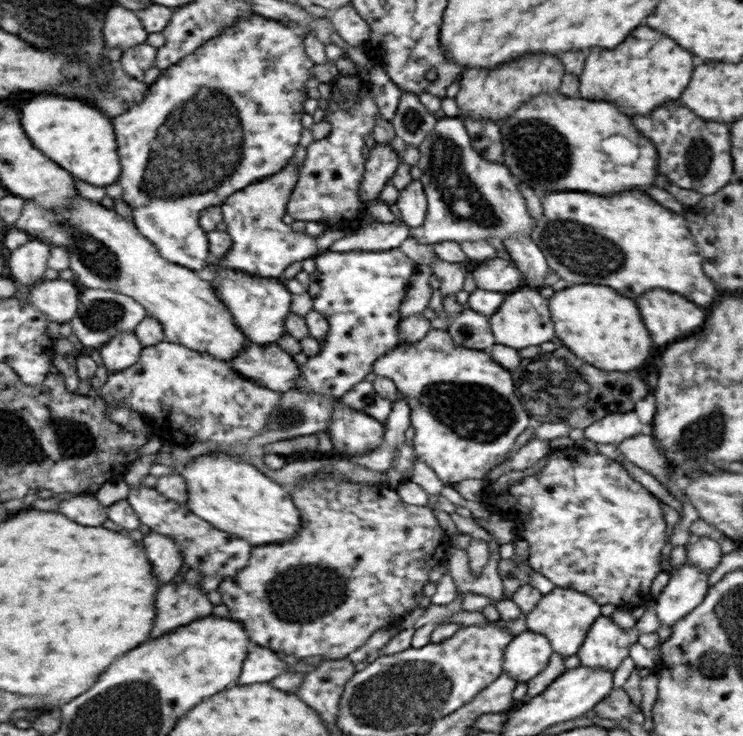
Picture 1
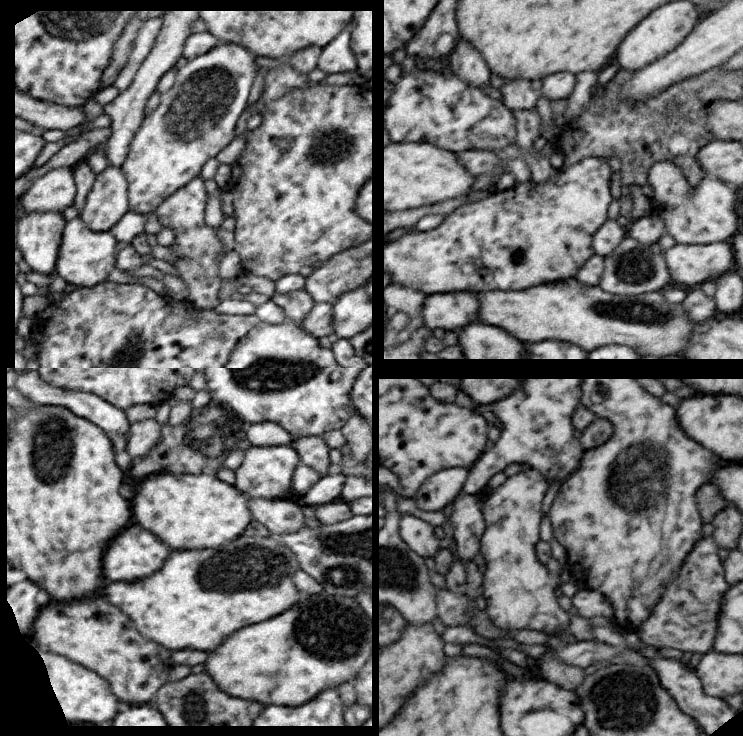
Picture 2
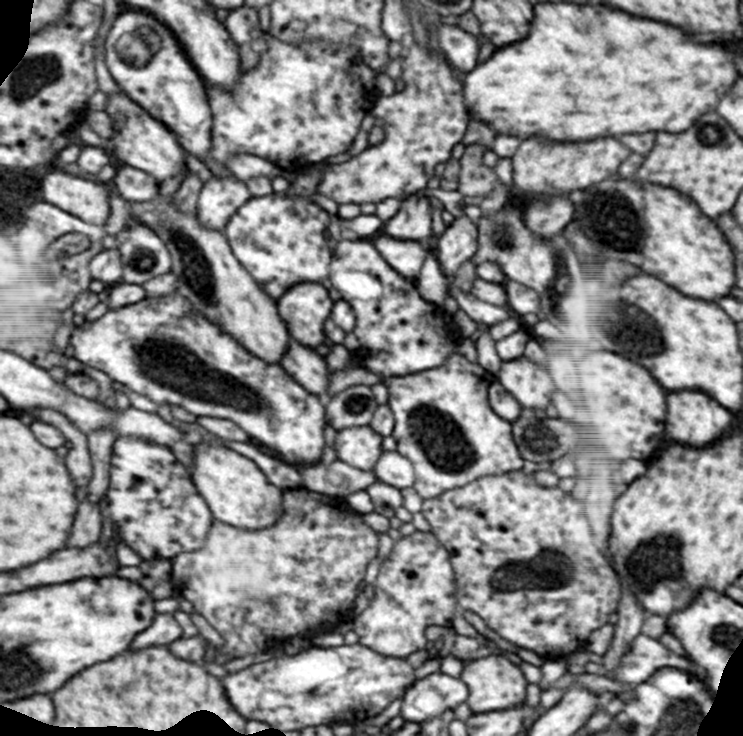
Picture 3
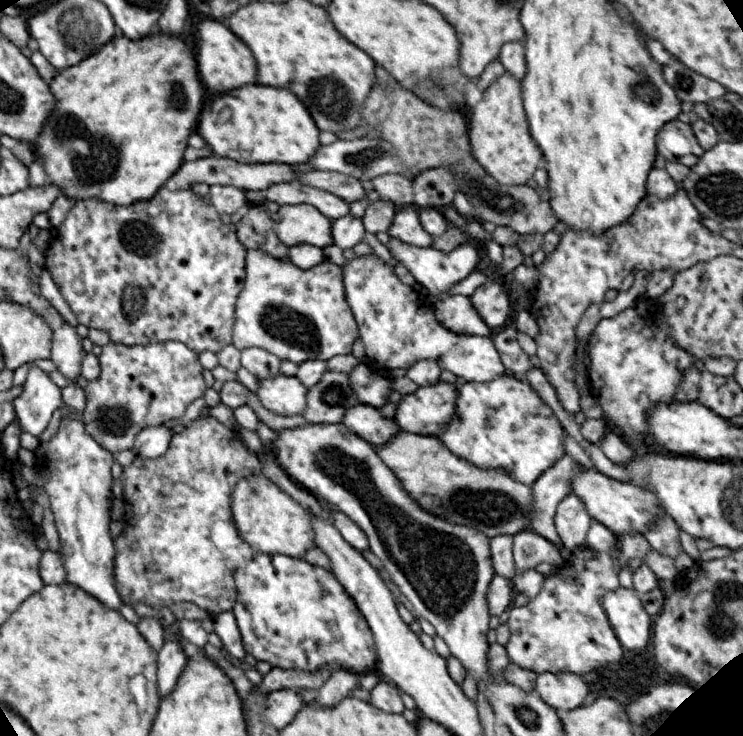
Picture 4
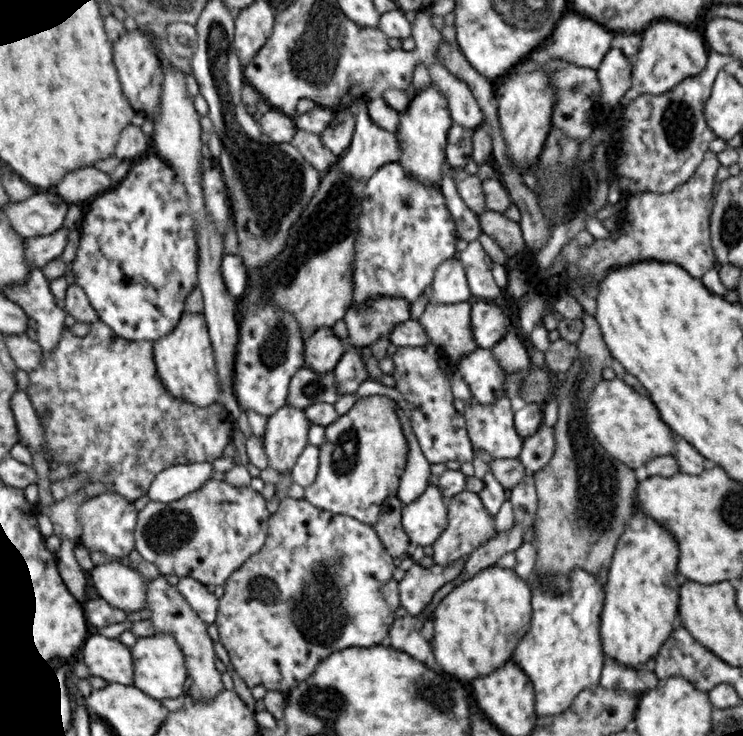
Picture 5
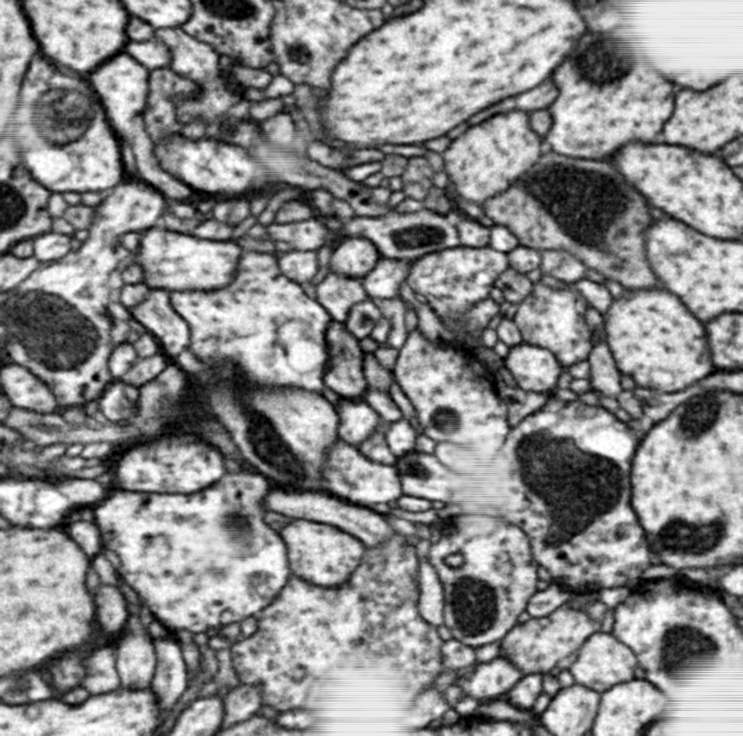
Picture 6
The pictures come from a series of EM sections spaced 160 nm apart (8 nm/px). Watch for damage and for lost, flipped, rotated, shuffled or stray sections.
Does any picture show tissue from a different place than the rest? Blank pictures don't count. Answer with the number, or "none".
none

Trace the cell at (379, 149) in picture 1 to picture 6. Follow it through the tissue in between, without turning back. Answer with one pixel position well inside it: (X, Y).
(356, 258)

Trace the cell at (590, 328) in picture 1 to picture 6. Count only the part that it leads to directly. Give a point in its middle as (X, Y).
(655, 340)

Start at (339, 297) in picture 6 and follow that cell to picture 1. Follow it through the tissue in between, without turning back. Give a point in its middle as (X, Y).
(381, 237)

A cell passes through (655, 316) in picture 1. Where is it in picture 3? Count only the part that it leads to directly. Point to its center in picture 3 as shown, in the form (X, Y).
(696, 420)

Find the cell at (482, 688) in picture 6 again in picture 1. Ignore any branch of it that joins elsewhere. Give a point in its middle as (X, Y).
(528, 653)

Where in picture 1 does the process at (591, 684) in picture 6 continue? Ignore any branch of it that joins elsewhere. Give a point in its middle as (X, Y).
(565, 616)

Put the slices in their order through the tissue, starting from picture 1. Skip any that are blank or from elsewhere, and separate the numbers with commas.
1, 2, 3, 4, 5, 6

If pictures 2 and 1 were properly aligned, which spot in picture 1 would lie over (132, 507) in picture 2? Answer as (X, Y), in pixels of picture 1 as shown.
(659, 363)

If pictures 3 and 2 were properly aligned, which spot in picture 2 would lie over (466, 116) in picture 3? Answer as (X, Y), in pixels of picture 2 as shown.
(496, 621)

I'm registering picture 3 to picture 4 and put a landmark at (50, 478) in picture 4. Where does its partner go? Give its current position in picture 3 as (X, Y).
(351, 707)

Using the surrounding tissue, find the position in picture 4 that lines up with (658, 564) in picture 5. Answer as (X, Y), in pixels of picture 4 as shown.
(413, 24)

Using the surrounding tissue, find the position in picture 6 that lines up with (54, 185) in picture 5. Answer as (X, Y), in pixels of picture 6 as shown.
(104, 619)

